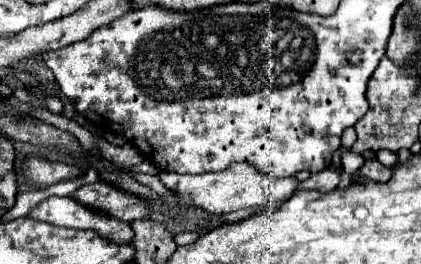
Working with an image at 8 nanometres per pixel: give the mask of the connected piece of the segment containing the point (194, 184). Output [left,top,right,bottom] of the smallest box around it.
[160,162,300,214]

